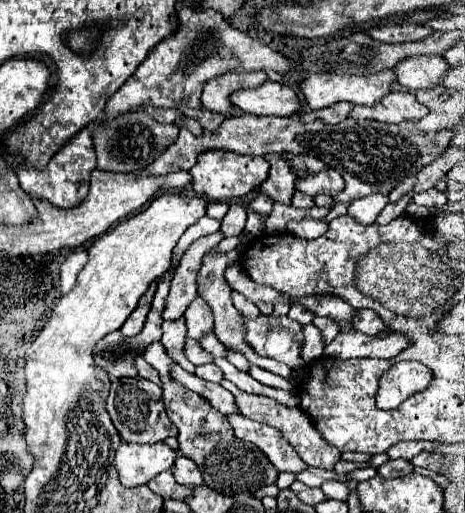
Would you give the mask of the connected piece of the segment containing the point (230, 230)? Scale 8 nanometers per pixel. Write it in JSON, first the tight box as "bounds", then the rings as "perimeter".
{"bounds":[220,204,246,236],"perimeter":[[[232,204],[228,214],[222,218],[220,232],[224,236],[238,236],[244,230],[244,224],[246,224],[246,210],[238,204]]]}

